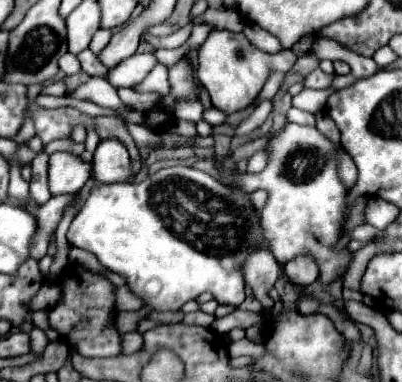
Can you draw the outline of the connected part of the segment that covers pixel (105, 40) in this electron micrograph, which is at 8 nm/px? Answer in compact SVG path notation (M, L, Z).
M99 30L95 36L93 36L93 40L91 40L91 44L89 44L89 48L95 52L95 54L99 54L107 44L109 44L109 40L111 40L111 30Z

